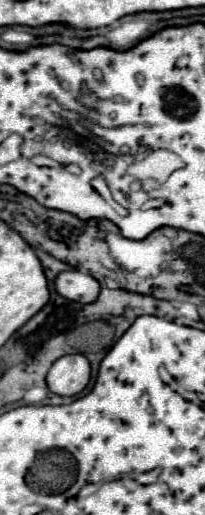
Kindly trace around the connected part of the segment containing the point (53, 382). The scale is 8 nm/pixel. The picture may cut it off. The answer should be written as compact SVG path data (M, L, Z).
M82 354L62 356L52 364L46 382L58 396L76 396L90 382L90 362Z

